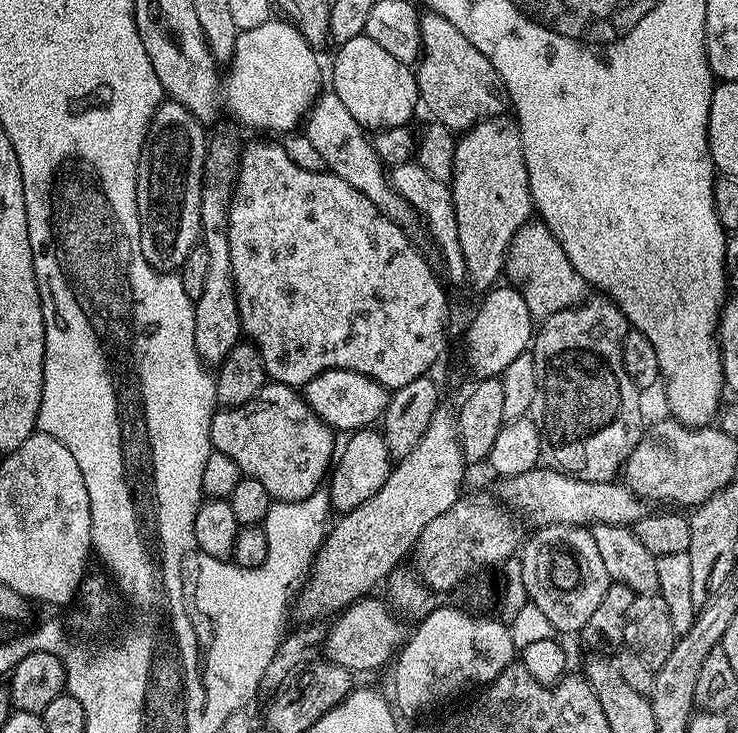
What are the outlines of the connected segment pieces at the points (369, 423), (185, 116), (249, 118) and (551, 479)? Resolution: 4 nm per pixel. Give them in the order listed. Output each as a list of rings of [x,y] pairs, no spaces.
[[[335,368],[310,378],[310,382],[302,385],[302,395],[312,413],[322,422],[326,422],[329,428],[337,433],[351,434],[362,428],[373,427],[383,417],[390,392],[373,376]]]
[[[168,98],[158,105],[140,148],[136,171],[136,205],[140,219],[140,245],[146,262],[155,272],[175,273],[186,262],[186,254],[202,236],[200,226],[200,188],[204,185],[204,160],[208,157],[209,137],[204,136],[205,125],[186,106]]]
[[[283,18],[267,20],[254,30],[240,32],[238,36],[238,58],[231,61],[228,81],[224,84],[224,100],[236,120],[248,128],[261,128],[264,132],[292,134],[301,127],[311,107],[322,91],[320,85],[320,64],[316,61],[317,49],[311,48],[293,24]]]
[[[547,466],[531,468],[526,474],[503,477],[499,483],[500,503],[509,510],[524,512],[525,518],[537,529],[548,524],[635,526],[646,514],[645,505],[640,497],[635,496],[623,483],[576,480],[573,476],[555,472]]]

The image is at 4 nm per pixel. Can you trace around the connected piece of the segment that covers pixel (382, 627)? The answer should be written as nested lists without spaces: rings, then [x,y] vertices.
[[[372,599],[356,600],[331,621],[332,629],[327,629],[322,645],[323,655],[328,655],[325,656],[327,663],[337,664],[353,674],[359,674],[372,672],[397,655],[406,636],[406,628],[405,632],[403,628],[405,625],[383,599]]]

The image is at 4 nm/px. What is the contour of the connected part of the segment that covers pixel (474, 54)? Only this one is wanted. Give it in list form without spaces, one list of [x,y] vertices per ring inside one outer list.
[[[425,11],[420,17],[420,59],[414,71],[423,111],[425,108],[435,123],[446,126],[454,134],[463,134],[478,121],[505,111],[506,89],[498,70],[442,14]]]

